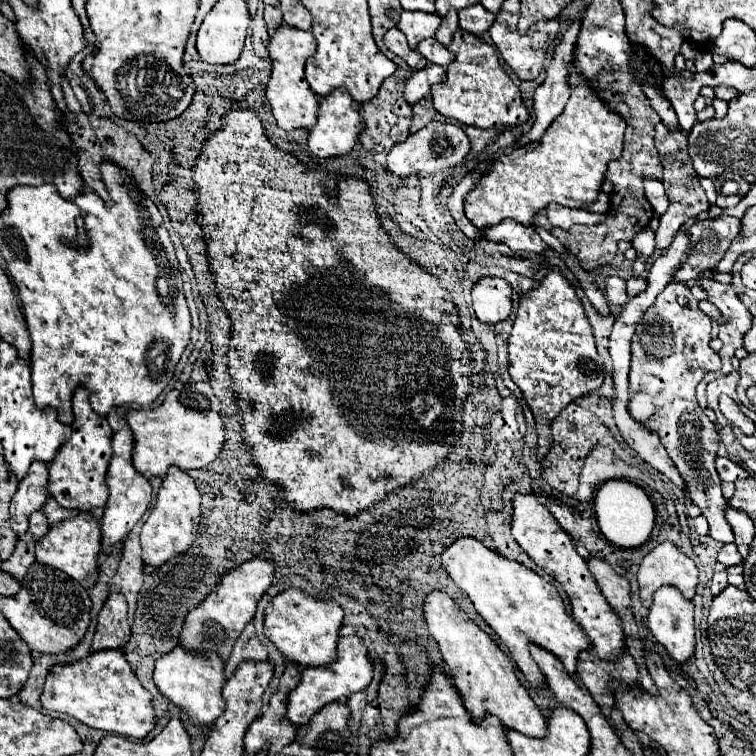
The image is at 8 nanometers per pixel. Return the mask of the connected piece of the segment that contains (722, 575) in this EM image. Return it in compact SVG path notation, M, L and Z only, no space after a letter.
M717 564L717 566L715 566L715 574L713 574L713 578L711 578L711 592L713 592L713 596L721 594L721 590L725 590L727 584L729 584L729 582L727 582L725 566L723 566L723 564Z

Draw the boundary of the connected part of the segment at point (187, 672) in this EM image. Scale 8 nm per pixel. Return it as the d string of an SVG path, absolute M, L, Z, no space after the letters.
M181 644L175 646L169 654L161 656L155 664L155 674L153 680L157 684L157 688L179 708L183 708L193 724L203 724L209 726L213 724L223 708L225 708L225 700L223 700L223 686L225 686L225 664L217 654L201 656L197 652L189 652L185 650Z

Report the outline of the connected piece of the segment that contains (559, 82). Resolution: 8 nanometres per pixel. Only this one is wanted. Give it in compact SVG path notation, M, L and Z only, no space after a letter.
M579 18L573 20L571 26L569 26L569 30L563 36L563 42L555 48L555 54L553 54L553 58L549 62L549 68L547 68L547 76L545 76L543 84L535 90L535 104L533 104L533 108L537 112L535 122L533 122L533 126L531 126L529 132L525 132L525 134L519 136L519 140L517 140L519 146L535 144L543 136L545 128L549 128L549 124L563 112L563 108L565 108L565 104L569 100L569 82L567 82L567 78L569 78L569 70L571 70L571 64L573 64L573 50L575 50L577 36L579 36L579 24L581 24Z

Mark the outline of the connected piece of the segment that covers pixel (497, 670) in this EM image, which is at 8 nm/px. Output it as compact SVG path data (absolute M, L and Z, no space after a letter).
M431 592L425 598L425 618L431 622L431 636L437 640L441 656L449 668L453 678L453 686L459 690L467 714L473 724L481 724L485 716L497 716L501 724L509 730L517 730L531 738L547 736L547 722L541 716L539 708L521 686L515 676L513 664L507 654L493 642L489 634L485 634L477 624L469 620L465 612L445 594Z

